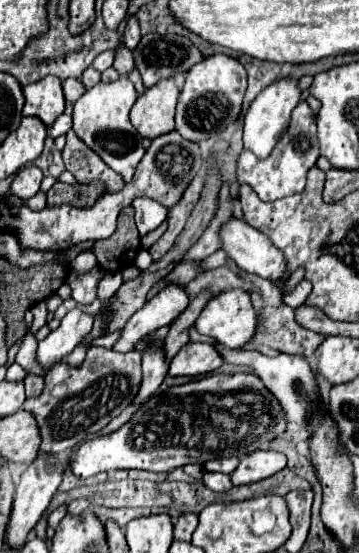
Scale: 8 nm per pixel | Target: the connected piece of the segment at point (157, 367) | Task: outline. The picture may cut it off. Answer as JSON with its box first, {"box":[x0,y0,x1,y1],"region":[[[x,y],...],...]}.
{"box":[132,352,168,406],"region":[[[144,352],[142,358],[142,382],[138,388],[138,394],[134,396],[132,406],[140,406],[144,400],[148,400],[156,388],[162,384],[162,380],[168,374],[168,364],[164,362],[164,352]]]}

